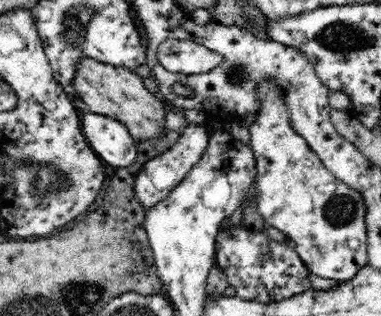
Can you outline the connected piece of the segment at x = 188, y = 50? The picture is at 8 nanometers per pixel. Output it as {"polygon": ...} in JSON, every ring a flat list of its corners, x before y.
{"polygon":[[171,38,159,44,156,56,160,64,171,73,187,75,209,73,223,61,223,57,215,53,207,55,201,44]]}

